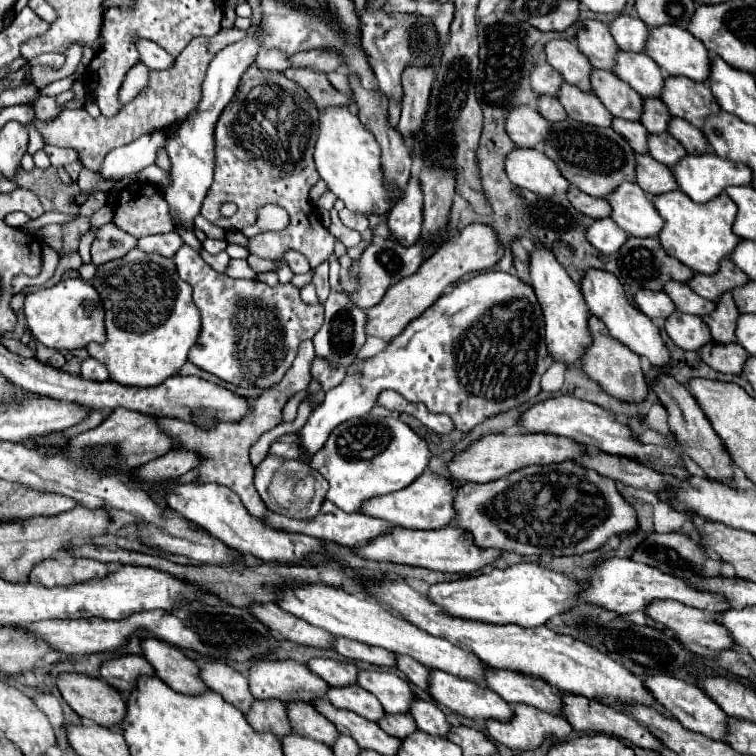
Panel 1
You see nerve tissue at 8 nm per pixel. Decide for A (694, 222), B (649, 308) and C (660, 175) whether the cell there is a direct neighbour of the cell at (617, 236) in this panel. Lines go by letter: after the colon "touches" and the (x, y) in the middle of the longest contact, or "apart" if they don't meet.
A: apart
B: apart
C: apart

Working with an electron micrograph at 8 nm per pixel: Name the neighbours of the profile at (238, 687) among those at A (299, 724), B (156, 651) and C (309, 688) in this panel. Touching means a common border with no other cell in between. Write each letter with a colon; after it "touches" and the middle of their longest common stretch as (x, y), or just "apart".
A: apart
B: touches (199, 676)
C: touches (249, 687)

